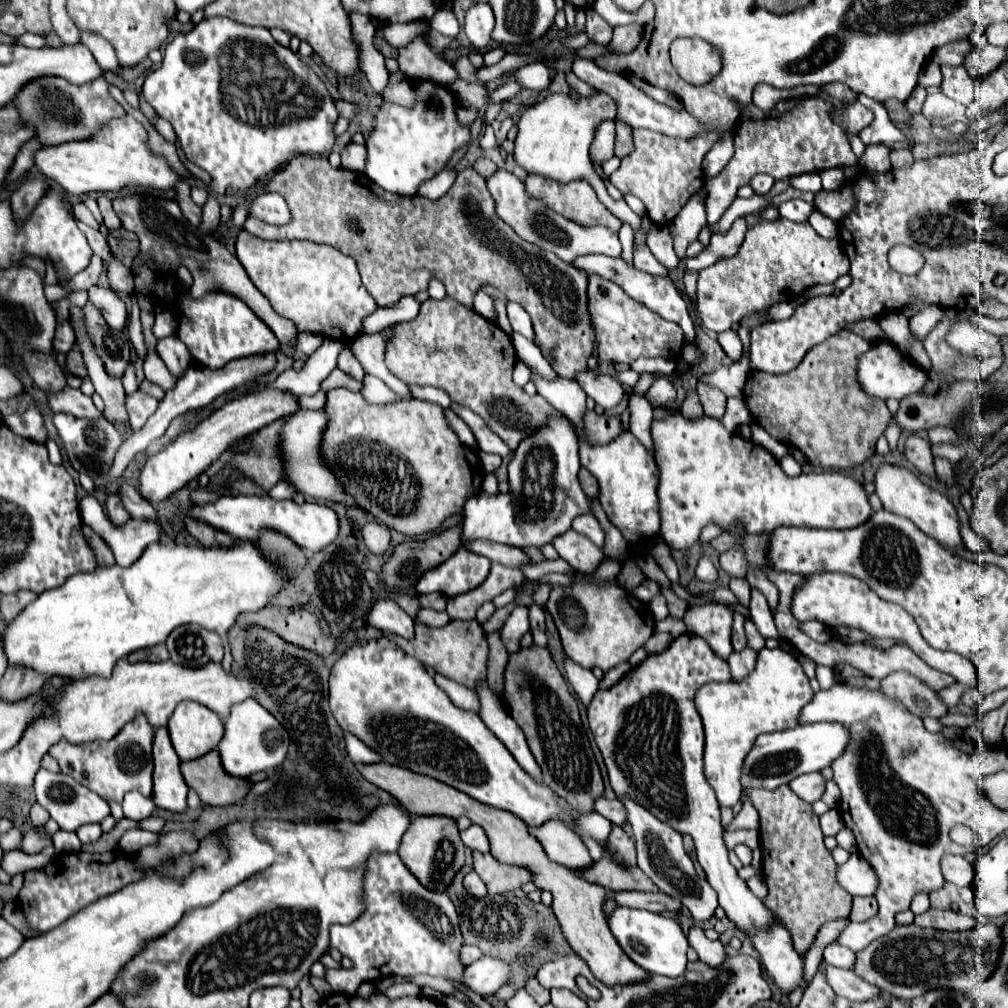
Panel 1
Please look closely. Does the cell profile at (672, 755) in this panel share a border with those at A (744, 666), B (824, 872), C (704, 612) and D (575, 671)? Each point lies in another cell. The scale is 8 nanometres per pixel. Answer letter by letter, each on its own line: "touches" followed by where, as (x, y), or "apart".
A: touches (728, 668)
B: touches (782, 926)
C: touches (708, 644)
D: touches (592, 698)

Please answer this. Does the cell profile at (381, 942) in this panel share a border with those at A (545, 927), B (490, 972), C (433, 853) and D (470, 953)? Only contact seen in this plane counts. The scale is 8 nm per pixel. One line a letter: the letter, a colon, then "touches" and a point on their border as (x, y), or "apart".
A: touches (458, 916)
B: touches (463, 975)
C: touches (416, 876)
D: touches (459, 957)

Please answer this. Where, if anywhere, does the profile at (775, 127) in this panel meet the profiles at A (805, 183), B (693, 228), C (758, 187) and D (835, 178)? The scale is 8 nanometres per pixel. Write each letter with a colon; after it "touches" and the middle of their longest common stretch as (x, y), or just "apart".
A: touches (804, 173)
B: touches (704, 205)
C: touches (763, 173)
D: touches (830, 167)

